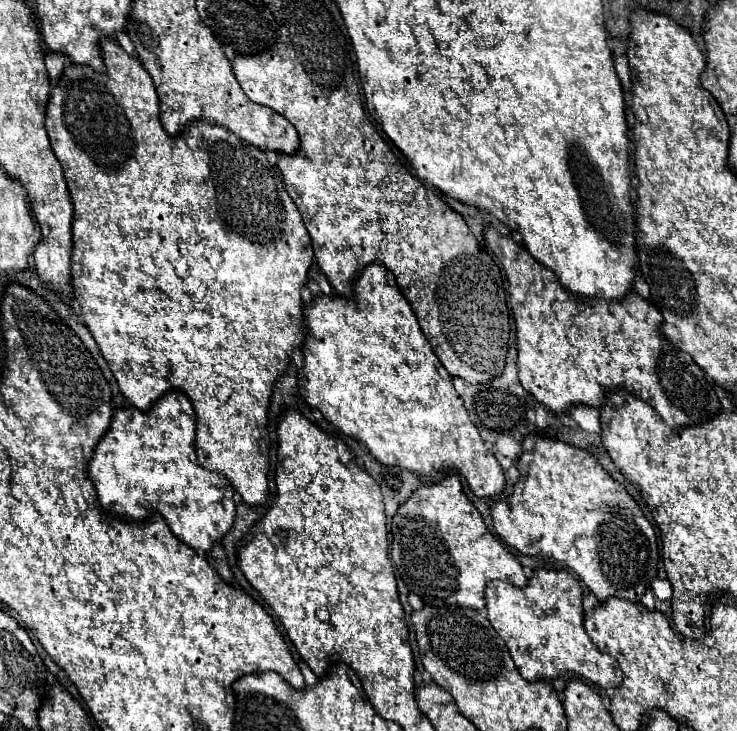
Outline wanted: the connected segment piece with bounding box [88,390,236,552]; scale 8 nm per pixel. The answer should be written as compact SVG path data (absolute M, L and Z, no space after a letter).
M170 390L150 410L120 408L108 432L94 448L88 476L96 486L102 508L120 520L146 520L152 512L164 516L178 540L208 552L234 524L234 490L226 476L198 464L194 452L196 418L188 396Z

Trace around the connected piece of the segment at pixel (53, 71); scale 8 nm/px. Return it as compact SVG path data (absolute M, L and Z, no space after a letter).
M46 52L44 54L44 60L46 60L46 70L48 70L48 76L50 80L58 80L60 78L60 72L64 68L64 54L56 54L56 52Z

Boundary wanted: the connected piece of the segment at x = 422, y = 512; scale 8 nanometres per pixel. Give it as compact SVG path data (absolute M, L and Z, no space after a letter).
M456 474L414 490L394 514L390 534L390 558L396 576L428 606L458 604L482 610L486 608L484 588L488 580L508 580L522 588L528 582L516 556L484 526L480 512L462 492Z

